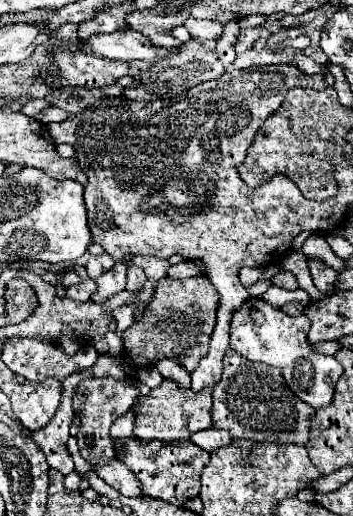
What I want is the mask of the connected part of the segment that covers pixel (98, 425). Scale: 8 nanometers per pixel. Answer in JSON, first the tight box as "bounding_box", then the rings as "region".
{"bounding_box":[72,376,140,467],"region":[[[104,376],[104,378],[88,378],[78,384],[72,398],[72,406],[76,416],[82,420],[82,428],[76,438],[78,438],[82,458],[88,460],[91,467],[104,466],[110,458],[115,457],[114,444],[110,438],[110,426],[120,414],[130,410],[130,406],[136,402],[138,396],[140,396],[140,390],[138,390],[136,378],[128,378],[126,382],[126,380]]]}

